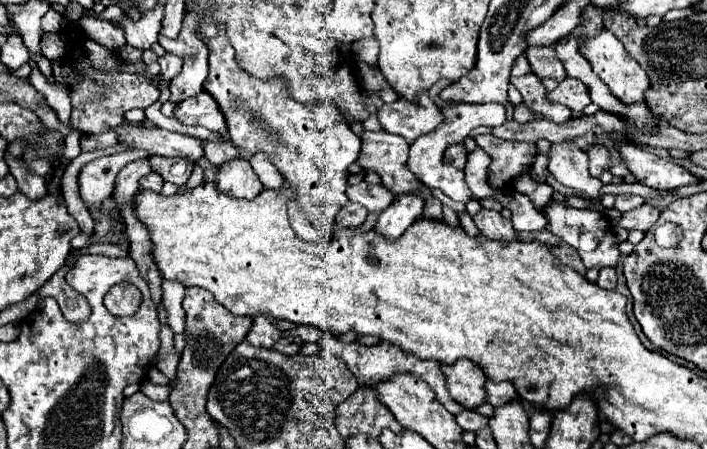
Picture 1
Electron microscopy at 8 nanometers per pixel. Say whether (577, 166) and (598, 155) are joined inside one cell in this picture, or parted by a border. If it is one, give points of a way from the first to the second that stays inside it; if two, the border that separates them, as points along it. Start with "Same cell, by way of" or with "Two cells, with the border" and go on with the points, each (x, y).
Two cells, with the border (586, 153), (586, 157), (588, 157), (589, 163), (589, 172), (593, 176), (600, 177)

